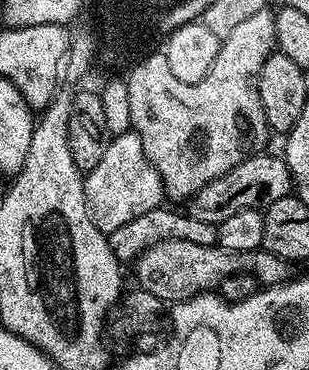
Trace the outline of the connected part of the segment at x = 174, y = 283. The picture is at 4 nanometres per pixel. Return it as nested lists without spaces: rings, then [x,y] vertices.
[[[173,237],[170,241],[159,241],[146,251],[142,251],[134,262],[134,268],[136,268],[135,284],[141,289],[150,291],[150,295],[154,295],[161,303],[189,301],[199,293],[219,290],[222,279],[230,279],[230,275],[235,273],[249,273],[264,287],[281,285],[290,277],[289,262],[278,255],[267,253],[262,247],[239,253],[223,249],[219,243],[203,245],[177,237]]]

